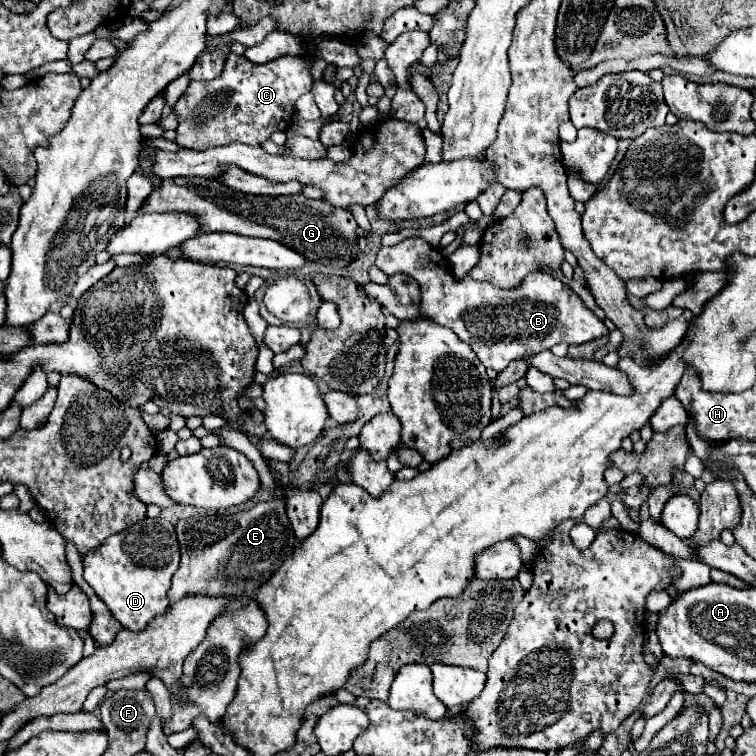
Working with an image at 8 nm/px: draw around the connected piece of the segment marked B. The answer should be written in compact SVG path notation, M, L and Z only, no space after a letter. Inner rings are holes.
M419 237L405 239L395 247L381 247L375 265L385 275L411 275L419 283L421 313L469 343L479 361L495 371L503 371L517 357L537 355L561 341L581 345L609 335L603 321L585 307L581 297L549 273L533 271L511 289L501 289L489 281L475 281L469 275L463 281L455 281L451 265L441 251Z

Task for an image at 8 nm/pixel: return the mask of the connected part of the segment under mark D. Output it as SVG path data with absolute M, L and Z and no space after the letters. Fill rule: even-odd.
M157 517L129 525L111 535L97 549L83 555L83 577L113 617L129 631L143 631L147 623L169 609L169 585L179 567L179 543L169 521Z

